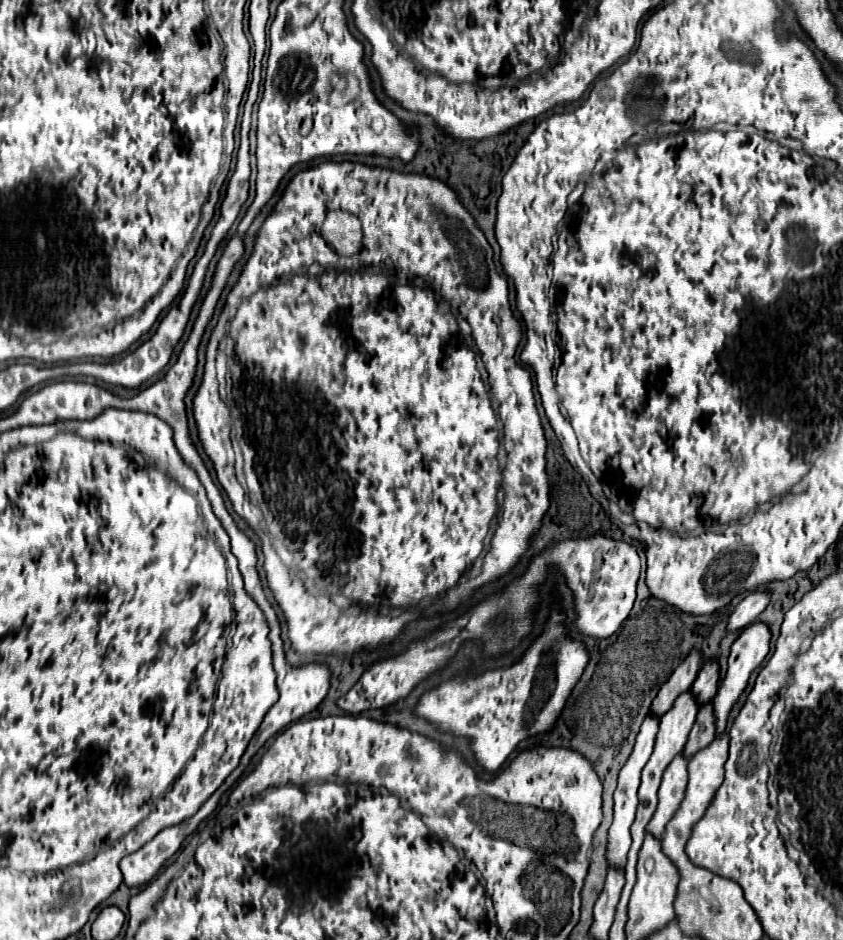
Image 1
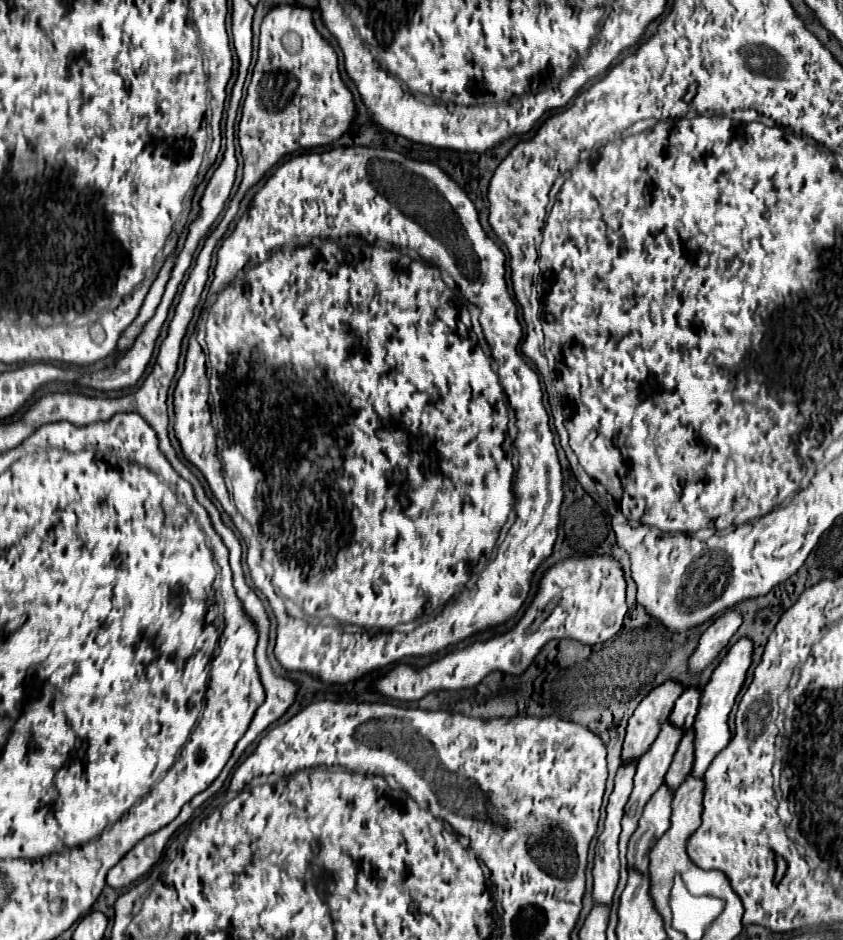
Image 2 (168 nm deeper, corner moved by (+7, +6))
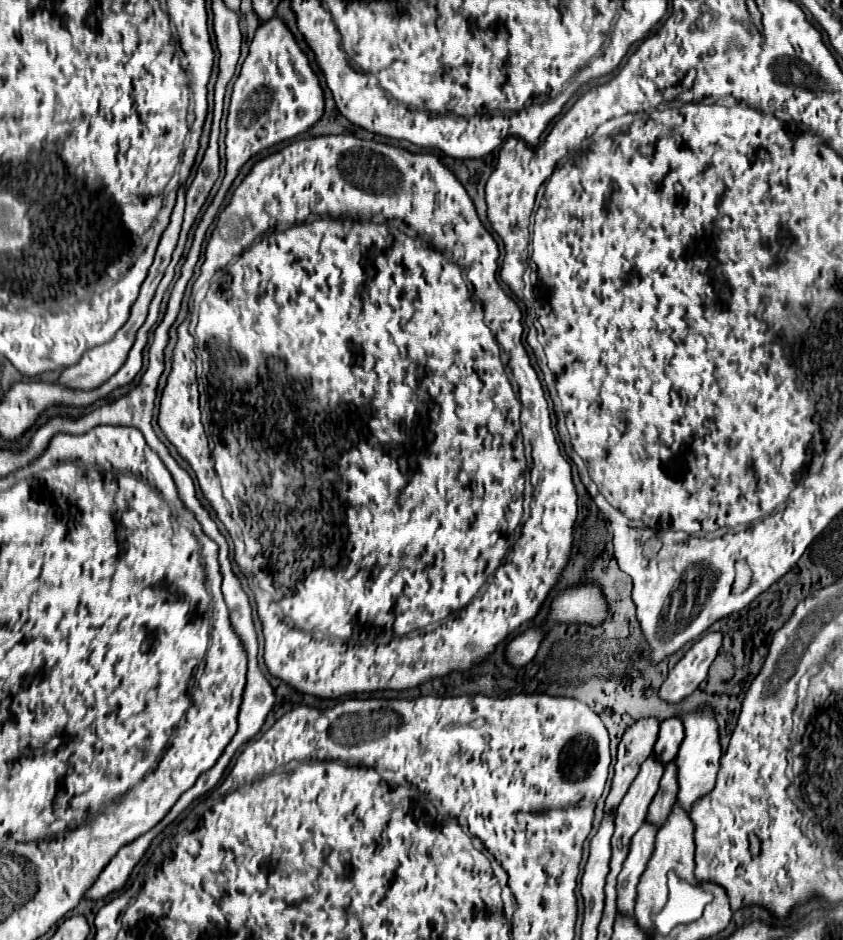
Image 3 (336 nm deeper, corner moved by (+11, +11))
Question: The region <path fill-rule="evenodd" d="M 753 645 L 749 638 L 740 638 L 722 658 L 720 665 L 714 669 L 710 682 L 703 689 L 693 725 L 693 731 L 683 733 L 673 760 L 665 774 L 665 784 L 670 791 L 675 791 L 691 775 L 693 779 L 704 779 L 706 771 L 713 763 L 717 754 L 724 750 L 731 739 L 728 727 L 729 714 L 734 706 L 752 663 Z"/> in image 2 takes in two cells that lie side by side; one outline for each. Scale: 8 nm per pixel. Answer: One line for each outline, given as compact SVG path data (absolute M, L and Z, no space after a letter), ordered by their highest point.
M740 638L722 658L720 665L714 669L710 682L703 689L698 710L693 725L694 761L690 772L693 779L704 779L706 771L713 763L717 754L724 750L731 739L728 727L729 714L734 706L735 698L739 694L746 678L746 673L752 663L753 645L749 638Z
M693 731L683 733L673 760L665 774L665 784L670 791L675 791L690 775L694 761Z

